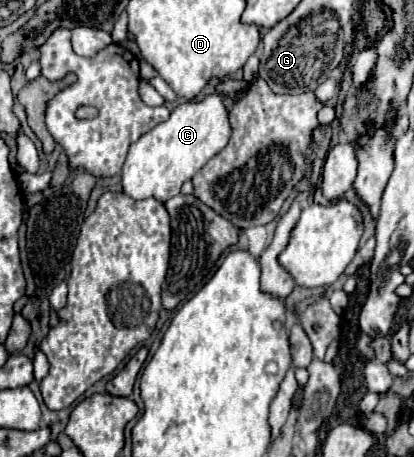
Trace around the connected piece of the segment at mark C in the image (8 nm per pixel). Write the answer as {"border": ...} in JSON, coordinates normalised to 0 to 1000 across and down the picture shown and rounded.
{"border":[[[502,210],[488,223],[435,228],[401,267],[372,276],[314,319],[295,363],[300,425],[324,438],[411,438],[415,429],[435,425],[435,407],[449,394],[459,394],[517,337],[527,337],[551,315],[551,302],[556,271],[536,210]]]}

